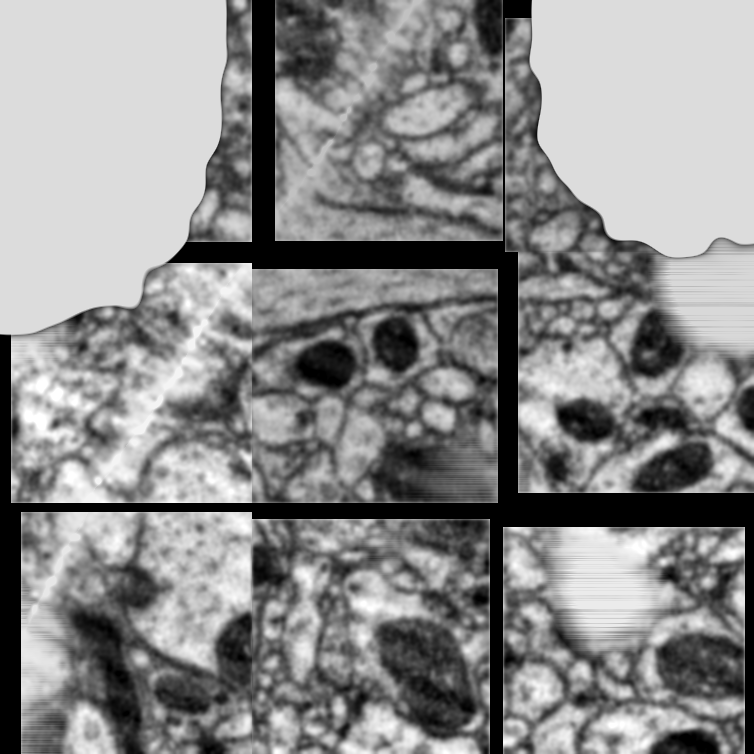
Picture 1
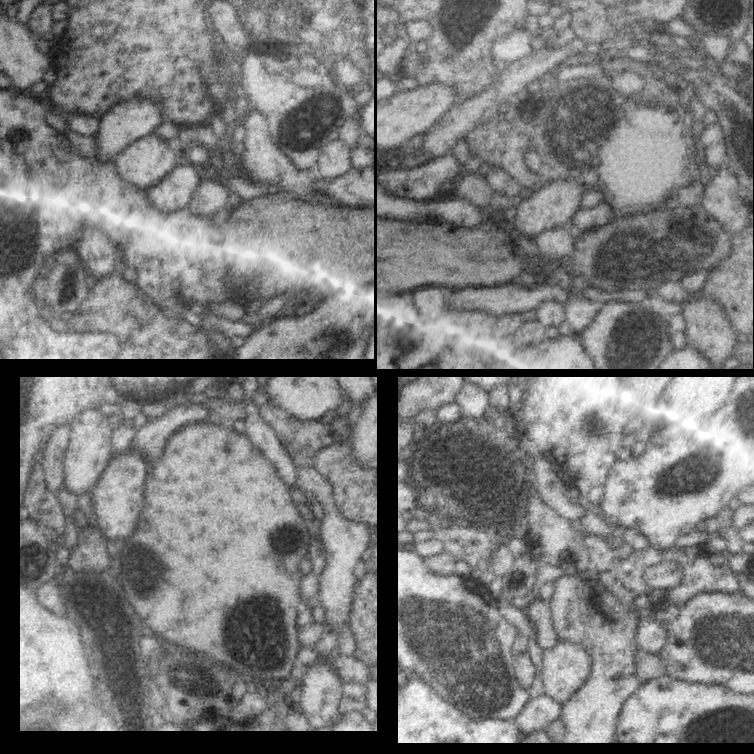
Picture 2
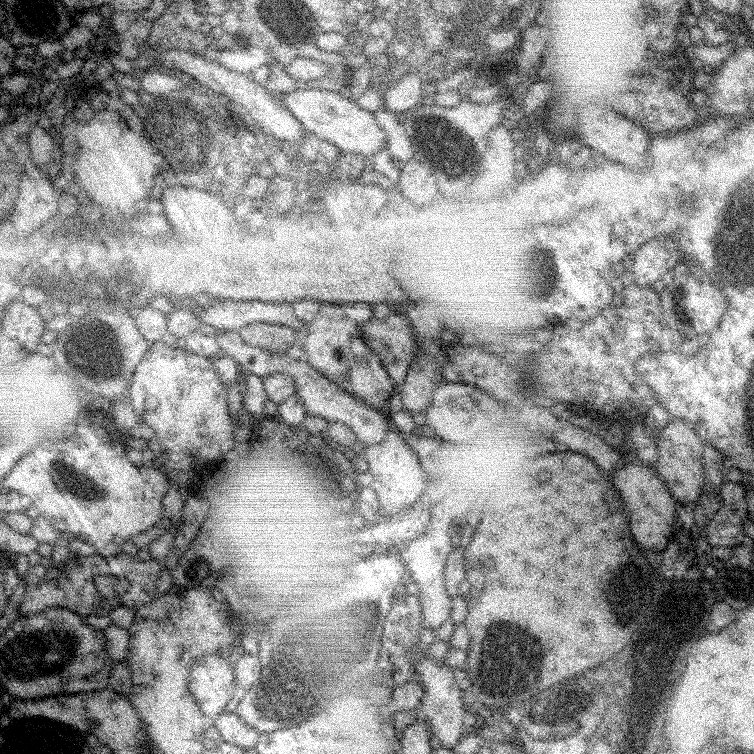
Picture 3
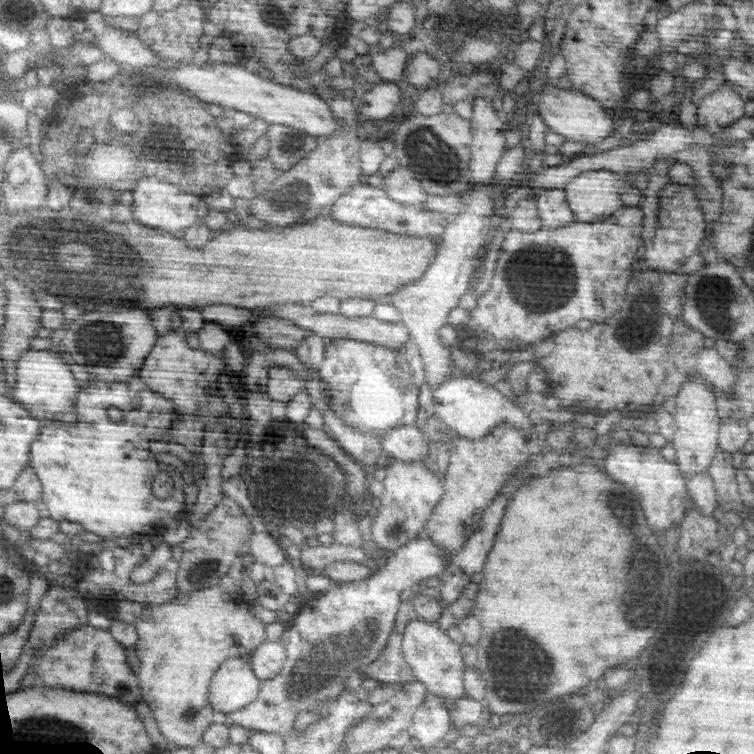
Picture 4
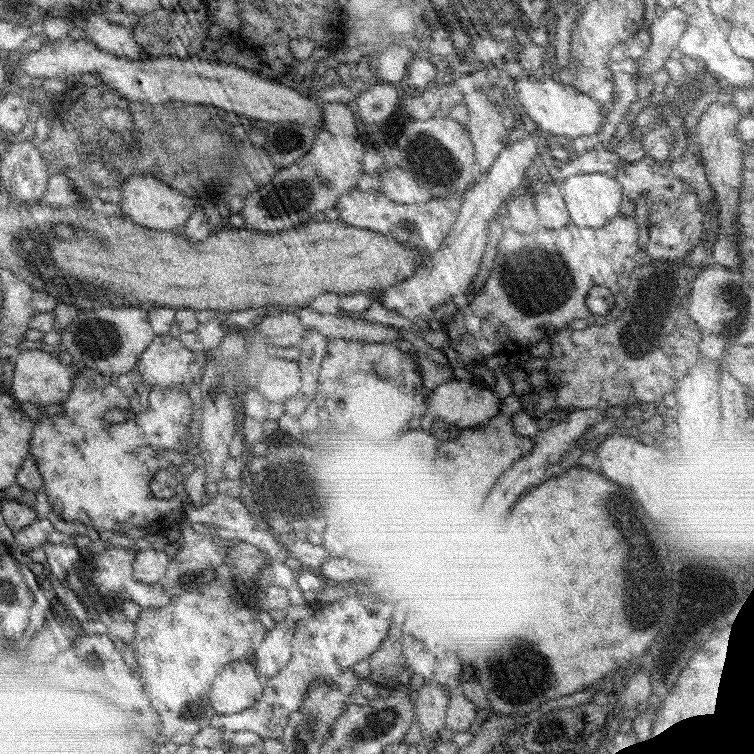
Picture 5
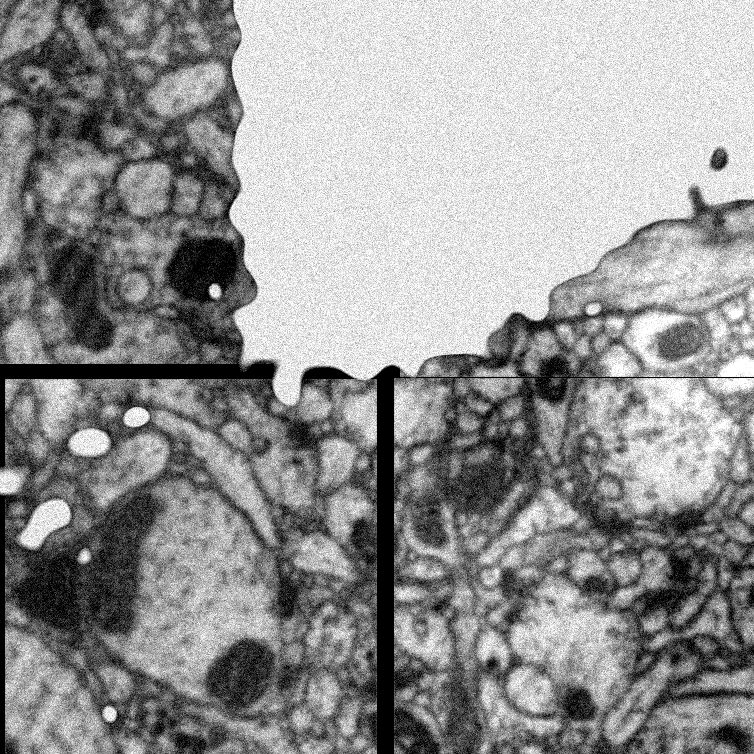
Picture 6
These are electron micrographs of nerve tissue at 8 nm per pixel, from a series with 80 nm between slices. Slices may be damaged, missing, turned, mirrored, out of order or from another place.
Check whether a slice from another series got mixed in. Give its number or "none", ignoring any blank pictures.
none

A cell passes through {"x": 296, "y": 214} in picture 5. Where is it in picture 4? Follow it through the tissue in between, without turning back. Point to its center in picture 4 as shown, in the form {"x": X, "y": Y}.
{"x": 316, "y": 181}

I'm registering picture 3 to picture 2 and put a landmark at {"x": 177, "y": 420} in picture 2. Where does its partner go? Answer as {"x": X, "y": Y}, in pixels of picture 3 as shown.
{"x": 590, "y": 441}

